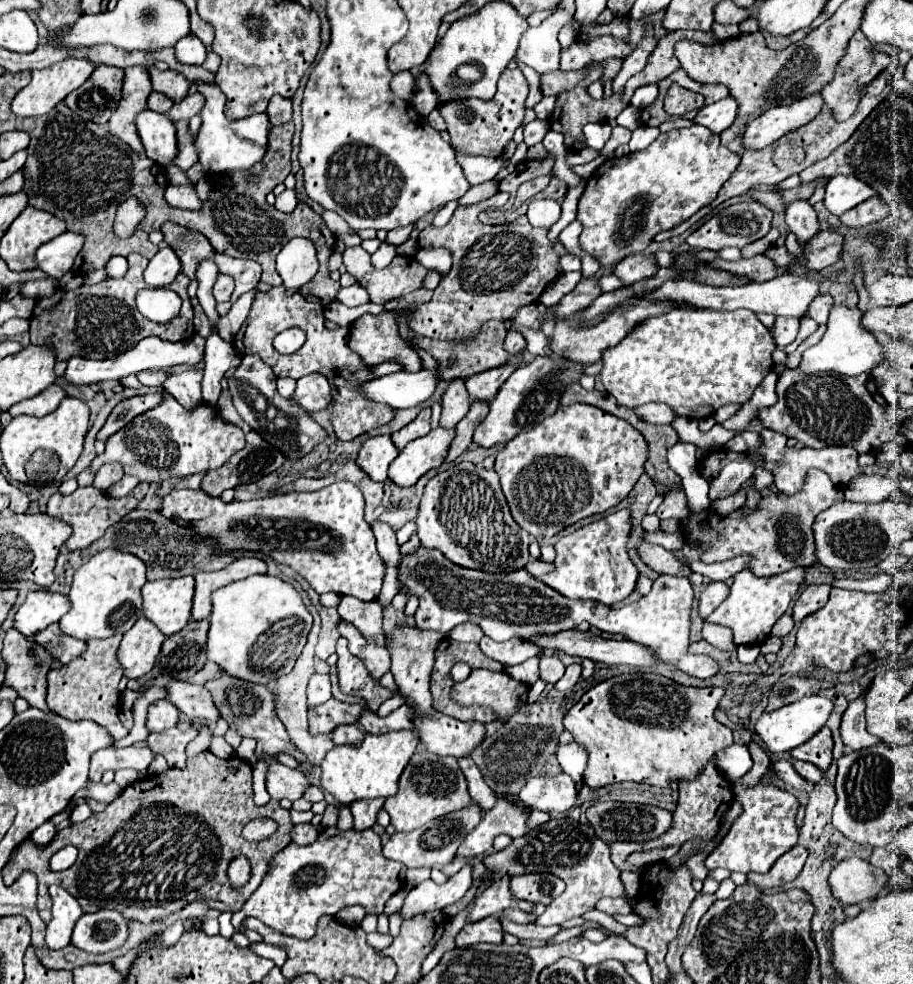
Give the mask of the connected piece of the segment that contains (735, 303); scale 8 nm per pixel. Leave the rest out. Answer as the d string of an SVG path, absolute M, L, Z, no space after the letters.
M782 275L764 283L748 283L742 287L712 287L694 281L666 281L660 289L652 291L648 297L652 299L672 299L692 303L700 309L750 309L754 313L772 313L772 315L794 315L802 317L808 309L810 301L818 295L818 281L814 277L798 277L798 275Z

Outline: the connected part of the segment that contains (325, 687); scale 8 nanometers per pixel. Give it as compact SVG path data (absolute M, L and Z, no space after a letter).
M314 673L310 683L308 683L308 705L316 707L316 705L322 705L326 703L328 699L332 697L332 691L330 691L330 677L328 675L318 675Z

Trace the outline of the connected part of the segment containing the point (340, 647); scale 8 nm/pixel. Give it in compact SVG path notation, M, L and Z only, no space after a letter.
M340 637L336 645L338 653L338 677L340 677L340 689L348 695L358 695L368 701L368 707L376 713L380 703L390 697L388 689L384 689L372 675L366 671L366 665L362 659L352 655L346 649L346 639Z

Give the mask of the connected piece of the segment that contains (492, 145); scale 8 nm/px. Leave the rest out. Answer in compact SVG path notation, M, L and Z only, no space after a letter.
M506 69L498 81L498 91L492 99L454 99L450 103L440 103L440 113L448 125L450 143L458 153L466 155L486 155L500 157L504 145L514 137L514 131L522 125L526 101L528 97L528 81L520 69Z

